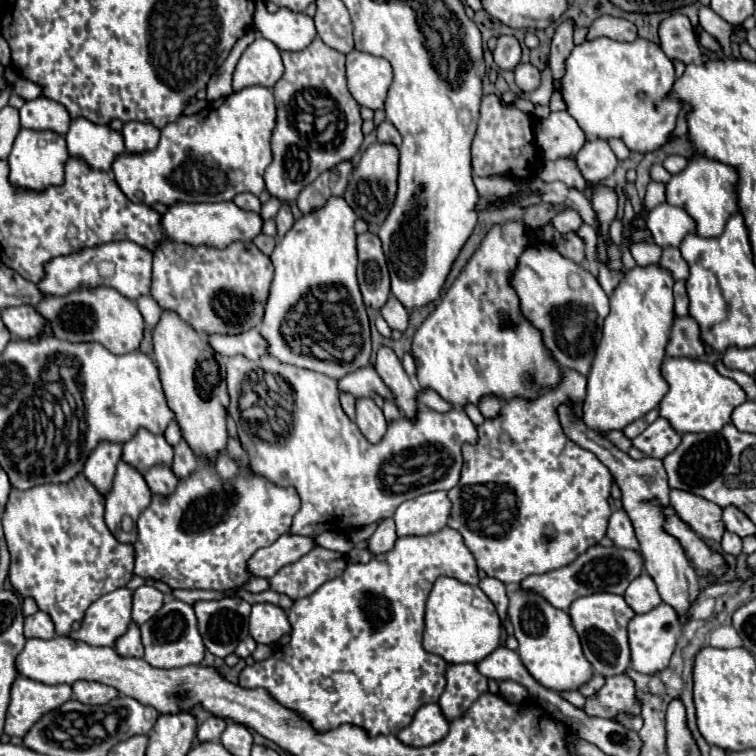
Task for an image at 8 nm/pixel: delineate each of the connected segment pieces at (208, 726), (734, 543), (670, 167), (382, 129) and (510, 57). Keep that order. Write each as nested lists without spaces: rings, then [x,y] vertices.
[[[210,716],[208,720],[204,720],[200,726],[198,726],[198,734],[196,734],[196,740],[198,742],[216,742],[220,738],[220,734],[224,732],[226,728],[226,722],[222,718],[216,718],[216,716]]]
[[[724,532],[724,538],[722,538],[722,550],[726,552],[726,554],[734,554],[734,556],[738,556],[740,552],[742,552],[742,540],[736,536],[736,534],[732,534],[732,532]]]
[[[668,156],[668,158],[664,160],[664,168],[666,168],[670,174],[678,174],[680,170],[684,170],[686,164],[688,164],[688,160],[682,158],[682,156]]]
[[[384,120],[376,128],[376,134],[378,134],[378,142],[388,142],[388,144],[394,144],[394,146],[402,144],[402,136],[400,136],[400,132],[394,128],[394,124],[390,120]]]
[[[500,36],[496,50],[494,50],[494,62],[498,64],[498,68],[502,70],[514,70],[520,62],[522,50],[520,44],[514,36]]]

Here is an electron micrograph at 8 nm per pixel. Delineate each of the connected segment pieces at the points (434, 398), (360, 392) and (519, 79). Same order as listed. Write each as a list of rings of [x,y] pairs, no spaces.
[[[420,390],[418,396],[416,396],[416,402],[420,406],[428,406],[428,408],[432,408],[436,412],[448,412],[448,410],[452,410],[452,404],[448,404],[446,400],[442,400],[434,390]]]
[[[364,366],[348,376],[344,376],[338,382],[340,392],[350,392],[356,398],[364,398],[364,396],[372,396],[372,394],[380,394],[384,400],[394,400],[392,390],[388,390],[388,386],[384,384],[384,380],[376,374],[374,366]]]
[[[520,64],[516,70],[516,84],[522,92],[532,92],[540,86],[540,70],[532,64]]]

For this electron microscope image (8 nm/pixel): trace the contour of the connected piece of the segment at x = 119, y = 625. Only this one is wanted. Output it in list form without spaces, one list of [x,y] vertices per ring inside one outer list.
[[[118,588],[98,598],[86,610],[80,630],[71,631],[68,636],[92,646],[114,646],[116,638],[120,638],[132,622],[132,594],[130,588]]]

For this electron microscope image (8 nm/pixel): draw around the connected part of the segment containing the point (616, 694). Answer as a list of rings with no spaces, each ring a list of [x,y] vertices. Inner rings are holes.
[[[626,674],[606,678],[606,684],[586,698],[582,708],[588,716],[616,720],[618,714],[640,716],[640,700],[636,698],[636,684]]]

